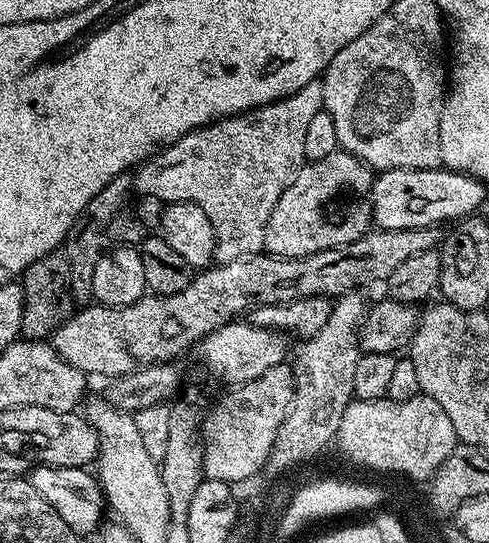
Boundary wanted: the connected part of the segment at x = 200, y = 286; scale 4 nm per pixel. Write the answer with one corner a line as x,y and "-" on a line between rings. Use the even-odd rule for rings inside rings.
413,228
384,232
371,230
343,248
320,250
307,256
259,254
227,264
215,263
191,275
180,294
141,296
123,308
97,302
82,306
54,332
54,348
72,366
94,376
117,378
147,368
149,364
177,361
185,348
199,343
203,336
231,323
241,312
249,313
265,304
287,304
309,296
337,298
365,289
365,284
385,282
412,254
424,254
440,244
439,229

